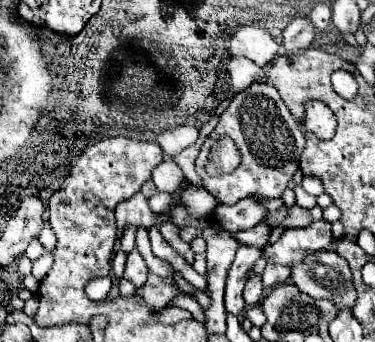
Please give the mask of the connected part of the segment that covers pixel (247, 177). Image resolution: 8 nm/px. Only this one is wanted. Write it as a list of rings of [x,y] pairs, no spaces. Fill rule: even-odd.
[[[251,85],[245,91],[239,91],[229,107],[221,113],[215,129],[207,135],[201,153],[195,161],[195,171],[203,181],[203,187],[217,199],[217,203],[223,205],[233,205],[243,197],[251,197],[251,195],[263,195],[263,197],[281,197],[283,191],[287,189],[287,183],[293,179],[295,171],[299,169],[299,155],[305,147],[305,137],[303,137],[303,129],[301,123],[297,123],[293,119],[293,115],[289,113],[289,109],[285,107],[285,103],[281,101],[277,89],[273,89],[271,85]],[[221,135],[231,135],[233,141],[237,143],[239,151],[241,151],[241,165],[223,177],[209,177],[205,173],[205,165],[209,159],[209,151],[211,145],[215,141],[215,137]]]

